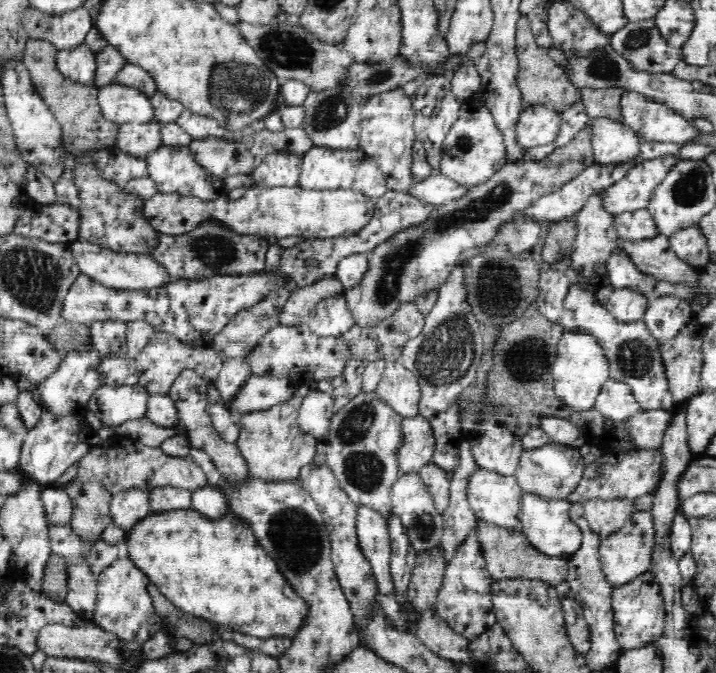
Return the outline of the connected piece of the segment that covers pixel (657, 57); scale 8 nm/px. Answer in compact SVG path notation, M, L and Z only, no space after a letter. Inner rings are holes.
M654 19L626 23L610 37L611 45L634 62L638 69L652 73L673 73L681 62L680 49L670 46Z

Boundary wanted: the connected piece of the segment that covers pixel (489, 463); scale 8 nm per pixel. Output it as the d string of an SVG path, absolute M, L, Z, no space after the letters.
M478 424L478 432L468 436L470 459L478 469L486 469L503 477L515 477L524 452L521 437L494 424Z

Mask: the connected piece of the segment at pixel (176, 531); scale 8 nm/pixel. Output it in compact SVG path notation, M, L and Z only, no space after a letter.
M190 508L187 511L172 512L162 514L162 516L148 516L142 522L133 526L130 536L131 547L128 555L137 564L137 567L141 568L150 577L151 582L160 588L160 592L164 596L172 600L178 608L181 608L184 612L190 612L195 617L204 618L204 620L214 620L214 622L226 626L227 631L235 630L236 632L253 636L255 639L290 639L292 641L301 634L305 624L309 622L309 618L312 616L312 604L290 584L290 581L284 576L281 569L278 568L276 562L274 562L274 559L258 544L256 535L250 528L250 525L244 520L239 520L236 516L226 514L218 520L212 520Z

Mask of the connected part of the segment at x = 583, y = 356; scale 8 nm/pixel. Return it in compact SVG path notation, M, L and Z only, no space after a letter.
M568 332L558 342L558 356L551 373L554 379L553 392L557 400L576 414L588 413L596 408L602 387L611 378L609 362L596 338L586 334L569 334Z

